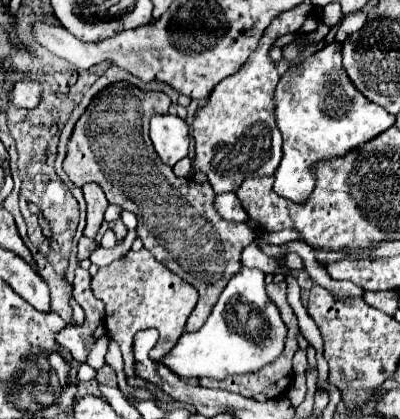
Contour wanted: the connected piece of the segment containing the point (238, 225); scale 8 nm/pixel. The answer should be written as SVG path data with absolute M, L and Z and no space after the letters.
M109 86L105 88L85 110L81 120L77 122L69 148L67 158L63 162L63 170L71 178L73 184L83 186L87 182L97 182L109 204L115 204L123 210L129 210L137 216L137 234L143 242L143 246L159 260L163 262L171 272L179 274L185 282L197 288L199 302L195 310L191 312L185 332L197 332L209 318L219 294L227 286L229 278L241 268L241 250L255 242L255 232L245 222L231 222L223 220L215 210L215 194L209 182L197 184L193 178L179 178L173 174L171 166L163 166L161 158L157 158L157 152L153 150L153 144L149 140L149 120L153 114L167 114L171 106L169 96L163 92L143 92L135 86Z

